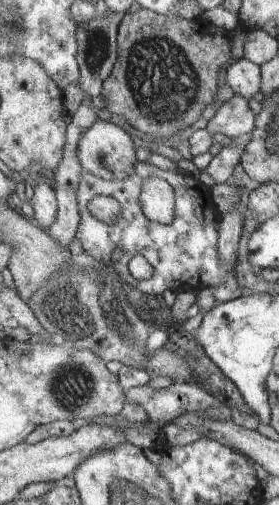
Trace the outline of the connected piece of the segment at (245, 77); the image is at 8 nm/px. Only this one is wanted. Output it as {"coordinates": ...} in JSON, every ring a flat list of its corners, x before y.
{"coordinates":[[246,57,226,67,227,87,244,98,260,98,262,91,262,66]]}

